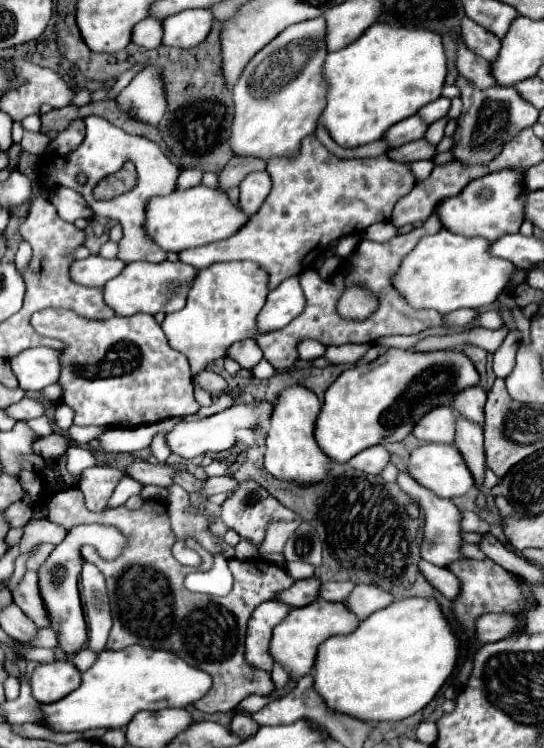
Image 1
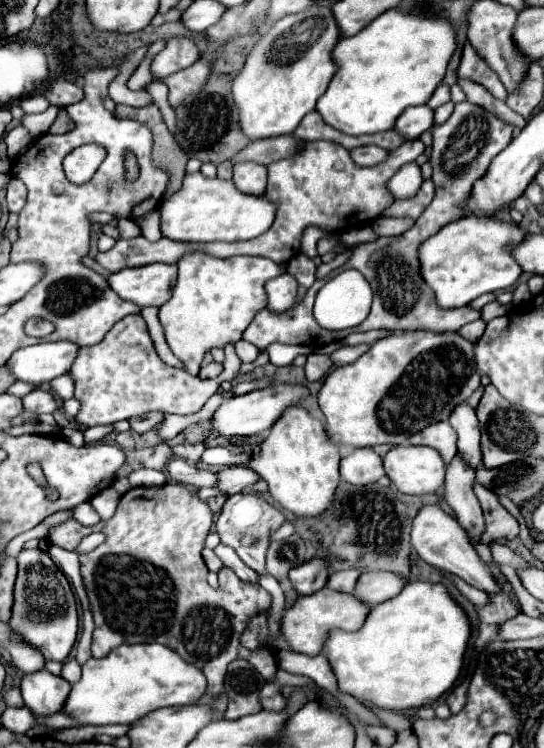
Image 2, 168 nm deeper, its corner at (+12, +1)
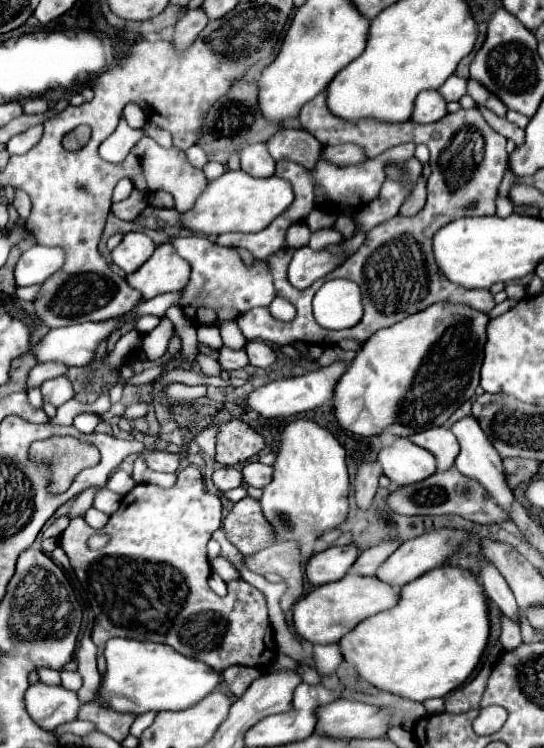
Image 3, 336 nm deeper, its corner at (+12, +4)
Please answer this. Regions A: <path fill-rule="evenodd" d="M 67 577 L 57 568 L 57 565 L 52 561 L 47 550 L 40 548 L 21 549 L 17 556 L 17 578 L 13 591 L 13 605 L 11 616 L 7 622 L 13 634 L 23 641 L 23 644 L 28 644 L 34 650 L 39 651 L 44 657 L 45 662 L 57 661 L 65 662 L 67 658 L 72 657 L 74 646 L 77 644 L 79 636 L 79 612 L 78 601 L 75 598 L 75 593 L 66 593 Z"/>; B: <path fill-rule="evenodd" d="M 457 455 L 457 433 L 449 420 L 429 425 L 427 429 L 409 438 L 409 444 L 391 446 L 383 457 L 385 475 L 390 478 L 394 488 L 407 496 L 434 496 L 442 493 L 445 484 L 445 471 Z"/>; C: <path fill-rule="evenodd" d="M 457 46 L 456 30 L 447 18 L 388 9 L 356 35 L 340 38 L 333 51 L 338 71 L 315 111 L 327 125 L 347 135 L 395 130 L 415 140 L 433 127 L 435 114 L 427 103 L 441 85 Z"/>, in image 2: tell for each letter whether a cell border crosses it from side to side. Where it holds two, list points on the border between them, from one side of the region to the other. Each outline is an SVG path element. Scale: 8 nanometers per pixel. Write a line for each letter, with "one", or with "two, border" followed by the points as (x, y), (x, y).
A: one
B: two, border (409, 444), (431, 446), (439, 454), (446, 466)
C: two, border (426, 104), (409, 106), (395, 120), (394, 129)

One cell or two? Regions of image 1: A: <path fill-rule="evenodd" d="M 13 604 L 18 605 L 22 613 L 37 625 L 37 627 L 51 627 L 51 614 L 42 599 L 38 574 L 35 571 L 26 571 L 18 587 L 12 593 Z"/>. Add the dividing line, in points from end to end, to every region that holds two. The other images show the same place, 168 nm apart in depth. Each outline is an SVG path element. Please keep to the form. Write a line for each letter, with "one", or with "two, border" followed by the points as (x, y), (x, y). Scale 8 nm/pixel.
A: one

